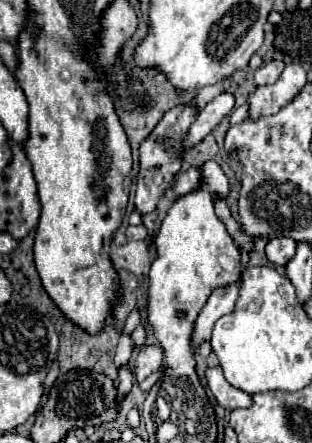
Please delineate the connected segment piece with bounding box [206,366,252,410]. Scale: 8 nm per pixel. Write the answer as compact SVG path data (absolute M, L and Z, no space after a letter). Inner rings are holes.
M214 366L214 368L208 368L206 370L206 382L208 382L208 388L212 390L214 398L218 400L218 404L226 410L234 410L234 408L248 408L252 404L252 396L230 386L220 370L220 366Z

